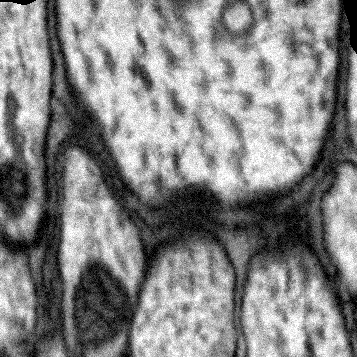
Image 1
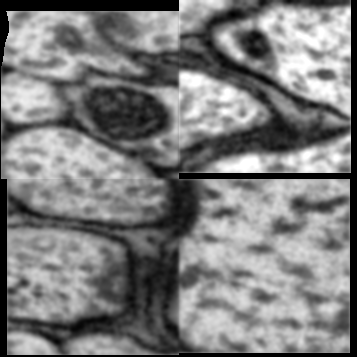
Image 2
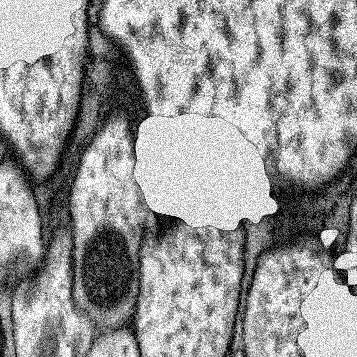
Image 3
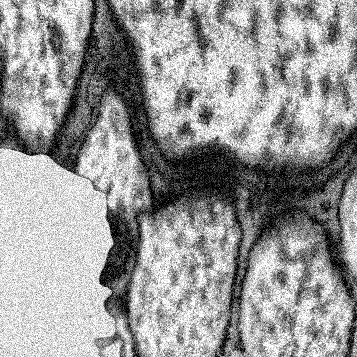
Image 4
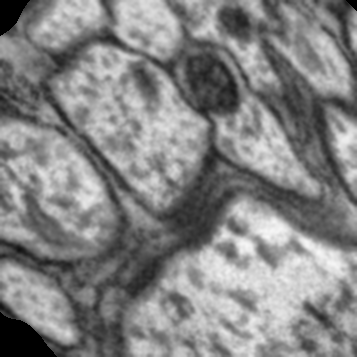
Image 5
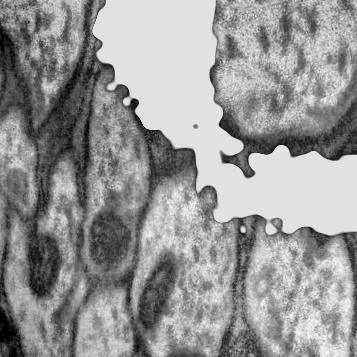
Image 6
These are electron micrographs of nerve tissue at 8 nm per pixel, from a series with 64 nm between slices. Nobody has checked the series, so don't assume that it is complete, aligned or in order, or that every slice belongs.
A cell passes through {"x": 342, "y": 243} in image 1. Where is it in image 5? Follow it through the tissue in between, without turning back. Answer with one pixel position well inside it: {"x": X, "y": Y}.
{"x": 24, "y": 292}

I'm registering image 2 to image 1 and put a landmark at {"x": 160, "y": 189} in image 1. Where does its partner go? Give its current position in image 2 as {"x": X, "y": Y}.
{"x": 194, "y": 185}

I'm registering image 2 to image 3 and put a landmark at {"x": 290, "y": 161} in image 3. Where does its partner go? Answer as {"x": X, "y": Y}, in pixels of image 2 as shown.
{"x": 199, "y": 285}

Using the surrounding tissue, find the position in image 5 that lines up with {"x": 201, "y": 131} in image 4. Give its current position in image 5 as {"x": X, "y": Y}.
{"x": 218, "y": 229}

